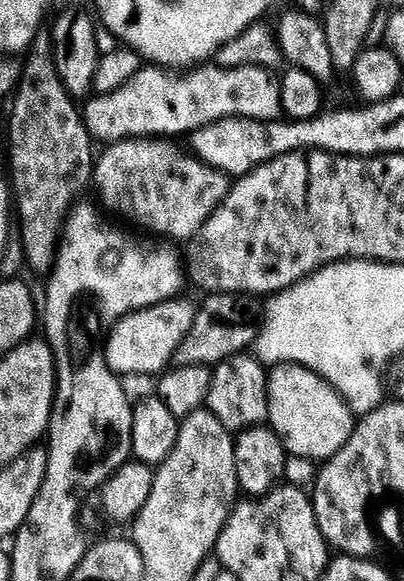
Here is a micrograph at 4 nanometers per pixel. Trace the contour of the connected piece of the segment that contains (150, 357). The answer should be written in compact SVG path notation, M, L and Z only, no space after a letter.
M177 296L145 310L131 313L119 320L109 331L109 338L104 347L108 366L119 376L125 374L161 375L168 367L170 360L177 355L178 347L198 316L193 304Z

